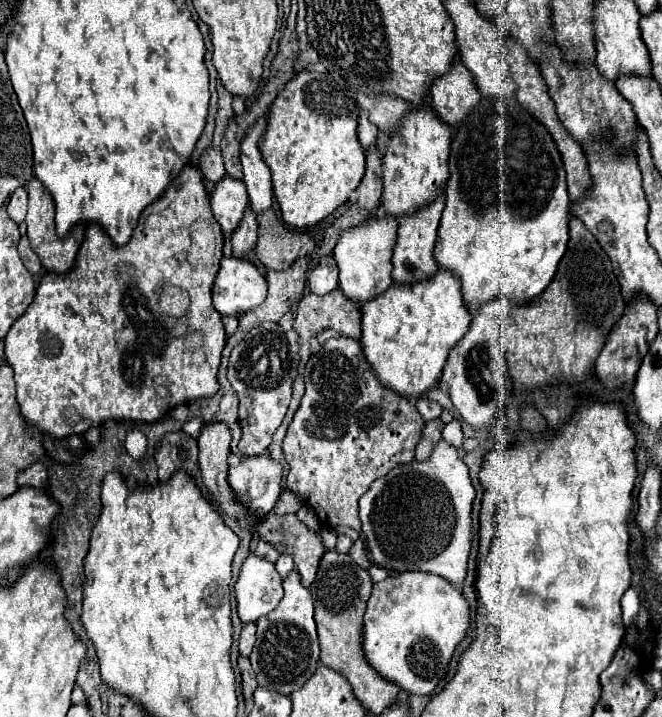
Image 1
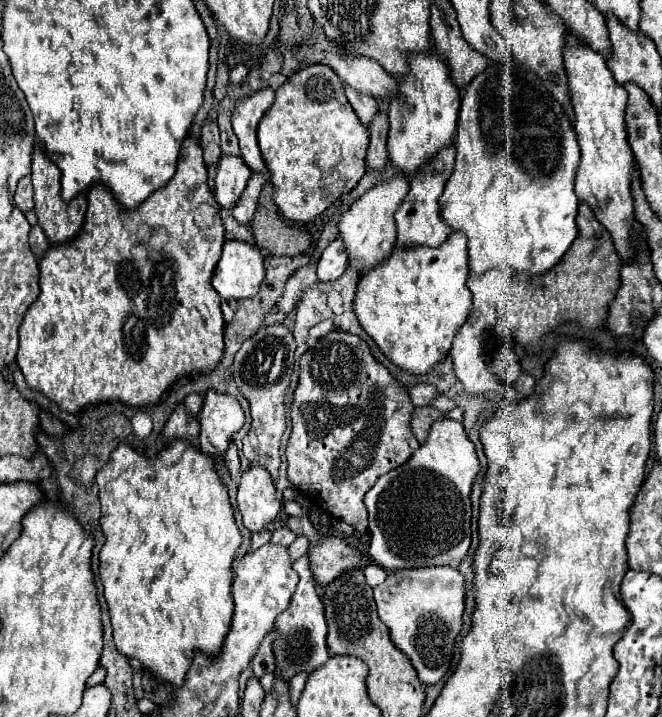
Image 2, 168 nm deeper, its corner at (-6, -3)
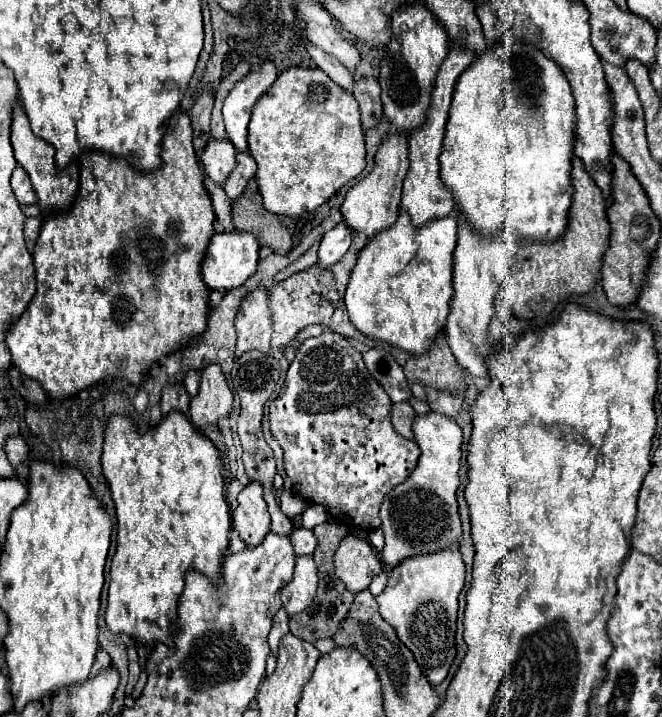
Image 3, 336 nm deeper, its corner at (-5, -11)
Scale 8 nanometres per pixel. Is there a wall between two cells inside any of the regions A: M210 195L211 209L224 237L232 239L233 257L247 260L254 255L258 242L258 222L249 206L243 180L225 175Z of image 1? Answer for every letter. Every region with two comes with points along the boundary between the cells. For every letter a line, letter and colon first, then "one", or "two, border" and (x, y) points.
A: two, border (249, 206), (243, 213), (231, 238)

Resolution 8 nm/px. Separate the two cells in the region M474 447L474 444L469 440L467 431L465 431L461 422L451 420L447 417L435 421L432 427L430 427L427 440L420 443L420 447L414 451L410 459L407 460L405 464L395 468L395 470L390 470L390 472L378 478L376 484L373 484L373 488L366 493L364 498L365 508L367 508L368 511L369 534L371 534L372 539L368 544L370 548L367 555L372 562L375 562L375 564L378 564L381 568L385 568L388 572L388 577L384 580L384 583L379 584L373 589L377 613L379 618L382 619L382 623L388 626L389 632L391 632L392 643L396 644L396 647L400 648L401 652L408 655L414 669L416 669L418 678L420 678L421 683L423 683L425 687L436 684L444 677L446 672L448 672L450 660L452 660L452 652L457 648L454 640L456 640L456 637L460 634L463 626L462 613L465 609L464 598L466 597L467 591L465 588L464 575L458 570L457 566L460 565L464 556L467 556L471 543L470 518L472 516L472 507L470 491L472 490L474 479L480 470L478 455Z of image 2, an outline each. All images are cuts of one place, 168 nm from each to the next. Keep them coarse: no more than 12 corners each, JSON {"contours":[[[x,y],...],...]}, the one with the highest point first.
{"contours":[[[444,417],[364,498],[387,572],[457,568],[480,470]],[[389,571],[373,589],[392,643],[425,687],[450,668],[462,572]]]}

